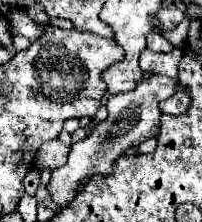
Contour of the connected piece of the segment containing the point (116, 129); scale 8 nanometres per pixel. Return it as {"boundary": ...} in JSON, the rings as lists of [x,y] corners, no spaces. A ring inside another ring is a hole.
{"boundary":[[[154,74],[148,80],[140,80],[138,86],[132,92],[126,94],[118,94],[118,96],[110,96],[108,98],[108,118],[104,122],[100,122],[90,136],[86,136],[80,142],[74,142],[70,146],[70,154],[68,154],[68,162],[52,172],[48,190],[52,194],[52,200],[58,202],[60,206],[66,206],[74,200],[76,196],[76,186],[80,178],[86,176],[96,176],[96,174],[110,174],[112,172],[112,164],[114,160],[128,148],[128,146],[138,146],[142,140],[146,138],[154,138],[160,132],[160,108],[158,102],[162,98],[170,98],[174,94],[174,82],[176,78],[168,78],[168,76],[158,76]]]}

